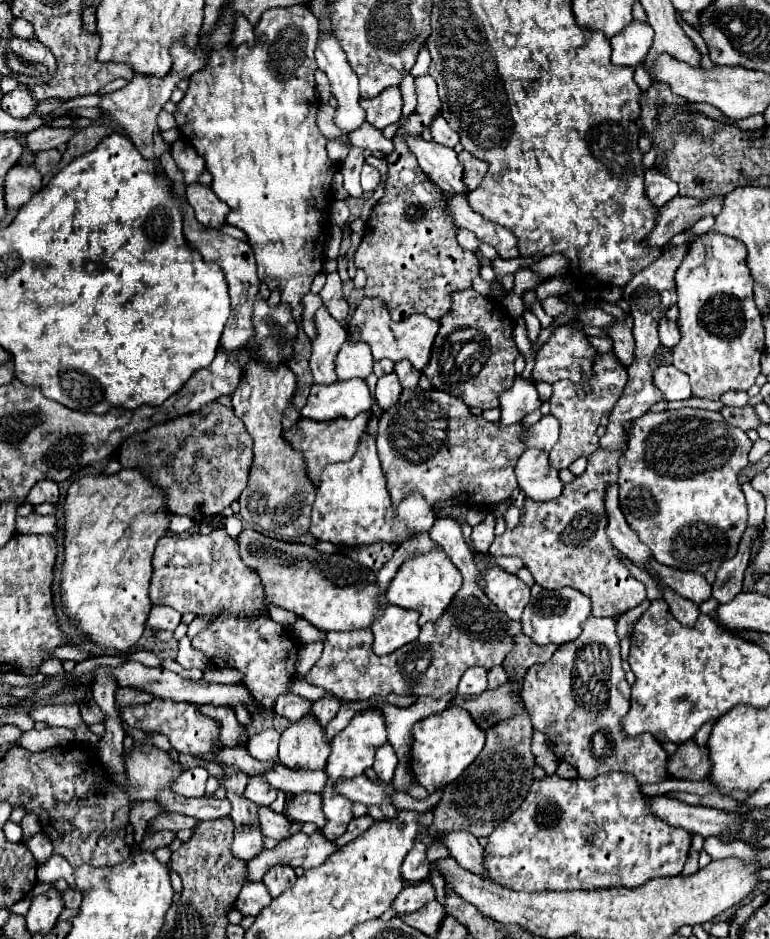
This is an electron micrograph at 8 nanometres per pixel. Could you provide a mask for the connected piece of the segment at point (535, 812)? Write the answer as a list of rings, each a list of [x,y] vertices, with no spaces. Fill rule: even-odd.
[[[612,772],[598,776],[590,782],[576,778],[576,780],[564,780],[560,776],[546,776],[542,780],[534,780],[528,796],[520,804],[520,808],[502,824],[494,828],[494,832],[488,838],[486,846],[486,868],[490,874],[490,880],[512,888],[512,890],[524,890],[524,892],[542,892],[542,890],[590,890],[590,888],[612,888],[612,886],[628,886],[636,888],[644,882],[658,878],[658,876],[676,876],[682,872],[682,866],[686,862],[686,854],[690,848],[690,834],[684,832],[684,828],[668,826],[668,822],[660,820],[658,816],[652,816],[652,810],[648,808],[648,796],[640,792],[640,782],[634,776],[628,776],[628,772]]]

